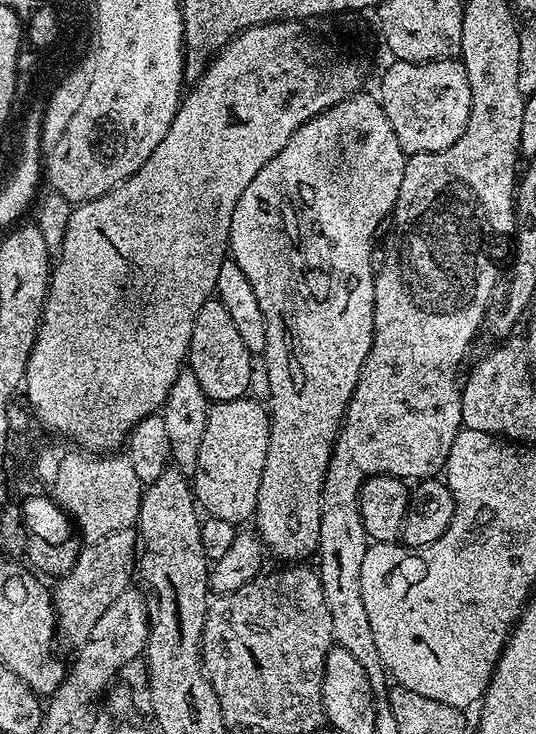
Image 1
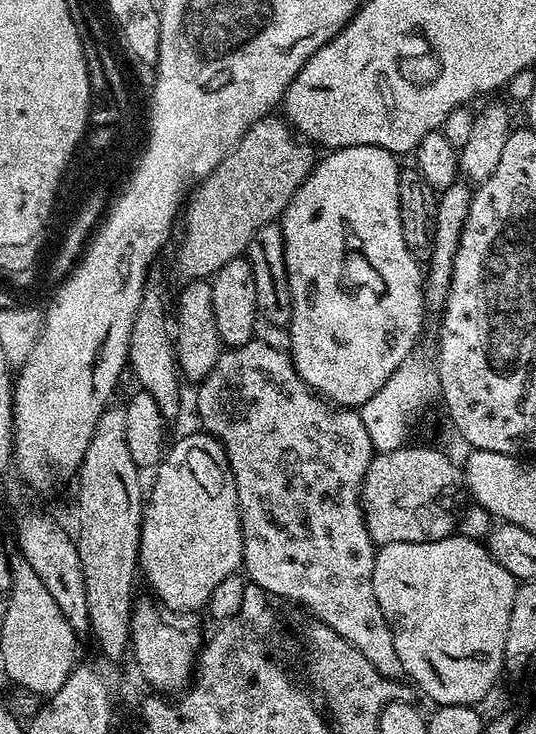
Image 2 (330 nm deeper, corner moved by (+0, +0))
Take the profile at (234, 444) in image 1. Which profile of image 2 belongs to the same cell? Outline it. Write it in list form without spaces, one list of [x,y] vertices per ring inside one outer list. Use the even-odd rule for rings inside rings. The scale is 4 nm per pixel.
[[[203,430],[192,432],[189,436],[184,436],[176,445],[167,449],[166,455],[154,469],[156,477],[152,480],[152,492],[147,493],[146,503],[144,506],[144,520],[140,524],[140,562],[139,571],[148,579],[148,584],[152,587],[151,595],[165,609],[169,608],[172,612],[196,612],[207,605],[210,594],[214,590],[214,586],[218,586],[218,582],[222,582],[222,578],[230,578],[237,575],[238,569],[244,562],[244,539],[242,538],[242,522],[240,521],[240,503],[238,502],[238,490],[236,489],[236,479],[232,473],[232,467],[228,464],[228,456],[224,452],[224,448],[220,445],[220,441],[209,436]]]

